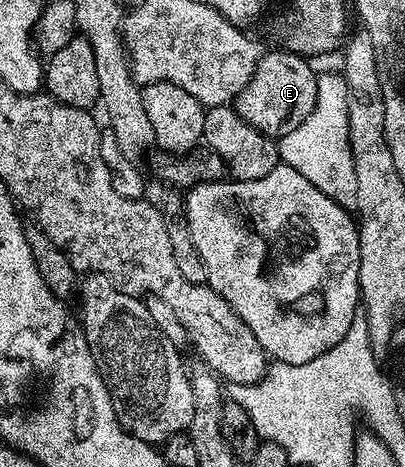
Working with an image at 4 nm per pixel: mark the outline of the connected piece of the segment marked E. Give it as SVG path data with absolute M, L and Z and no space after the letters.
M278 49L260 54L259 64L249 77L249 85L241 89L241 93L233 101L235 112L253 129L278 137L285 133L293 133L309 113L317 105L317 71L310 67L304 56L293 51Z

